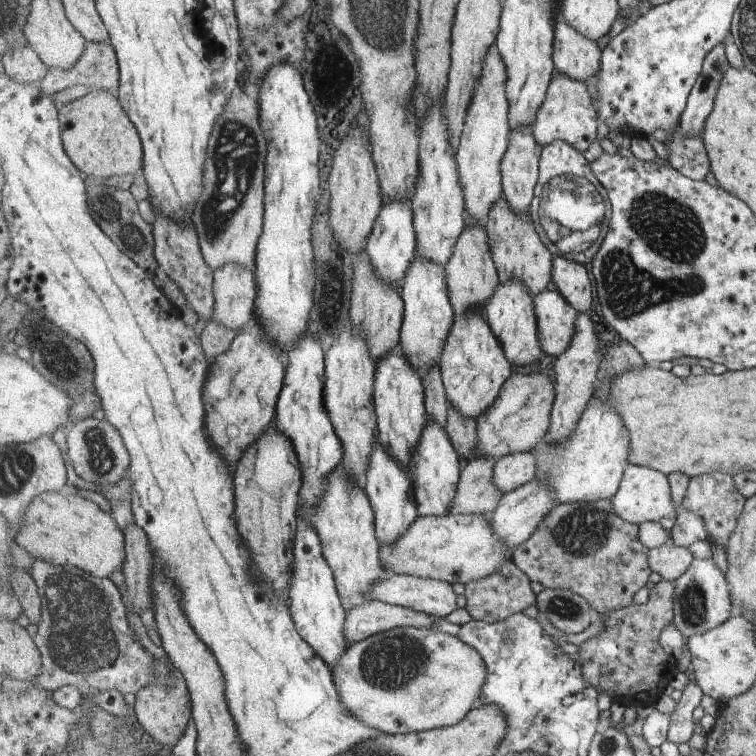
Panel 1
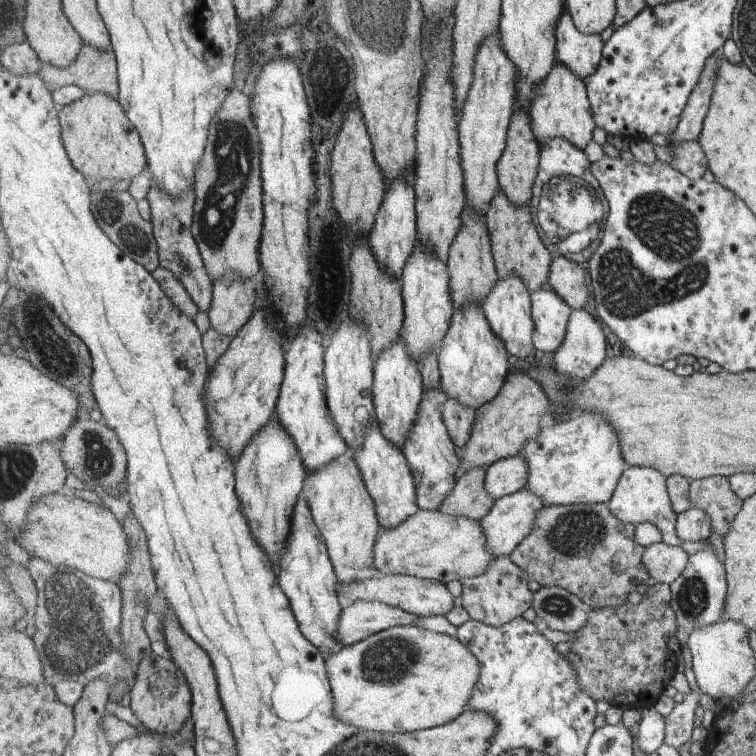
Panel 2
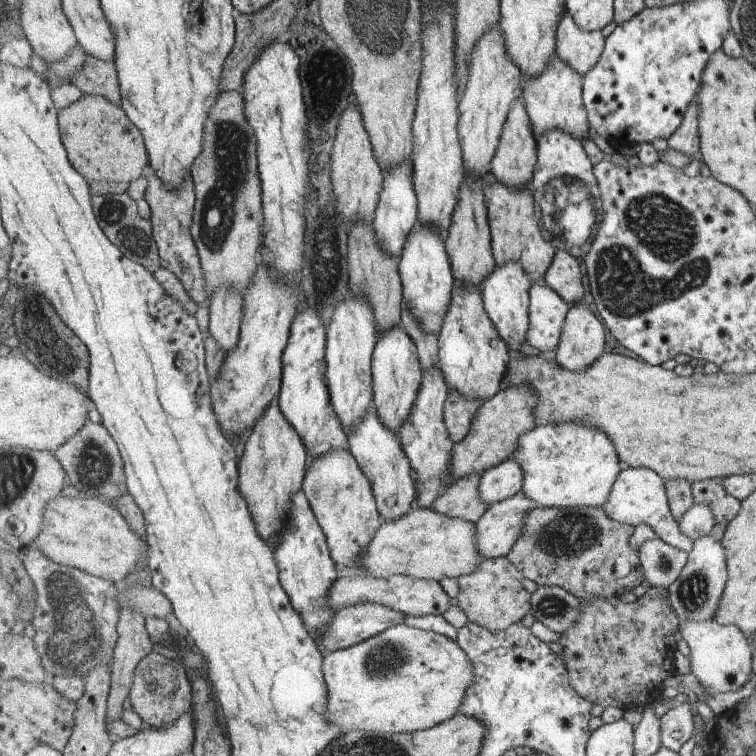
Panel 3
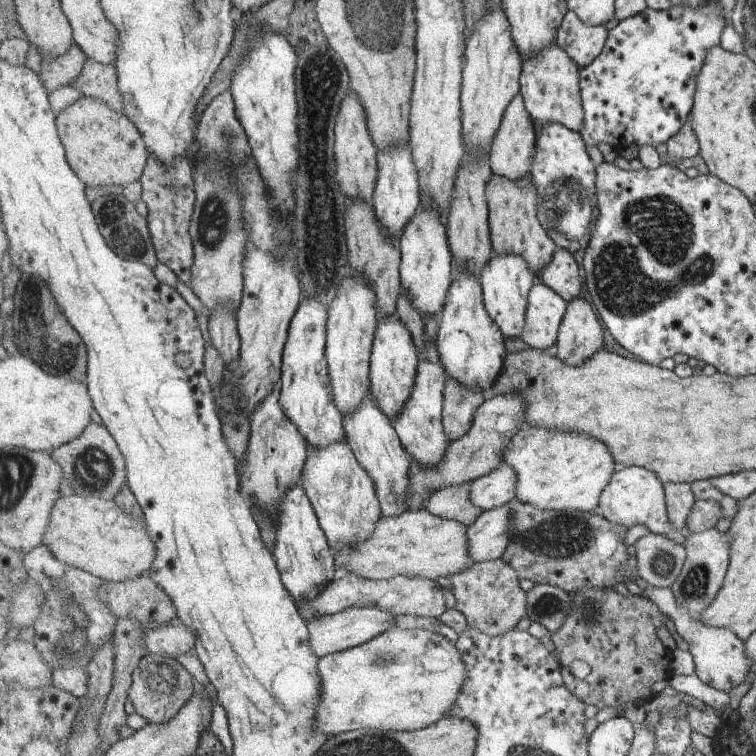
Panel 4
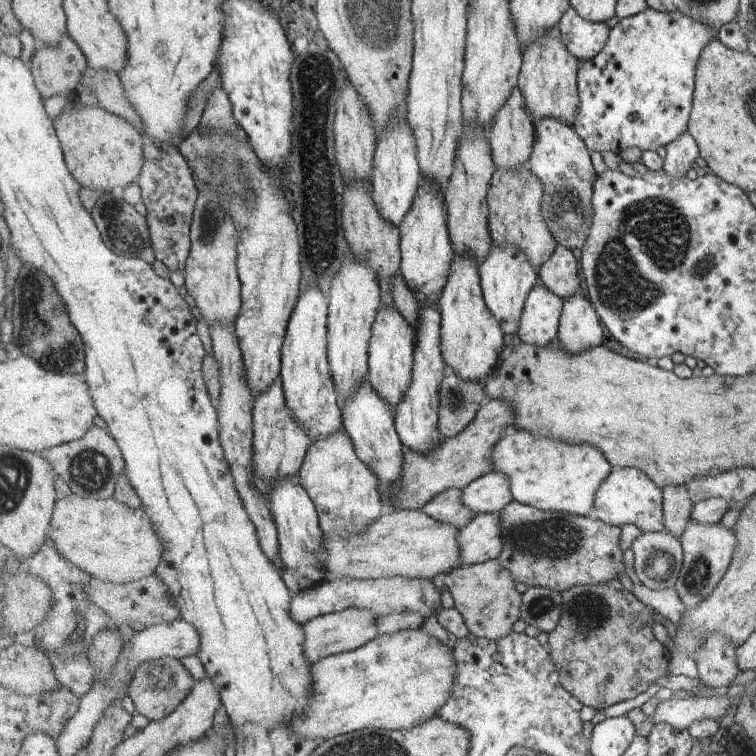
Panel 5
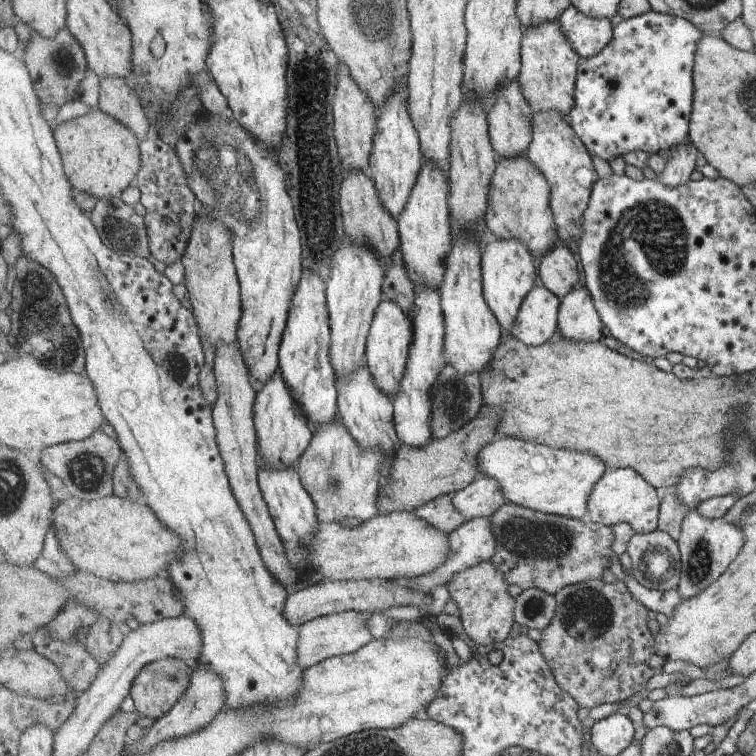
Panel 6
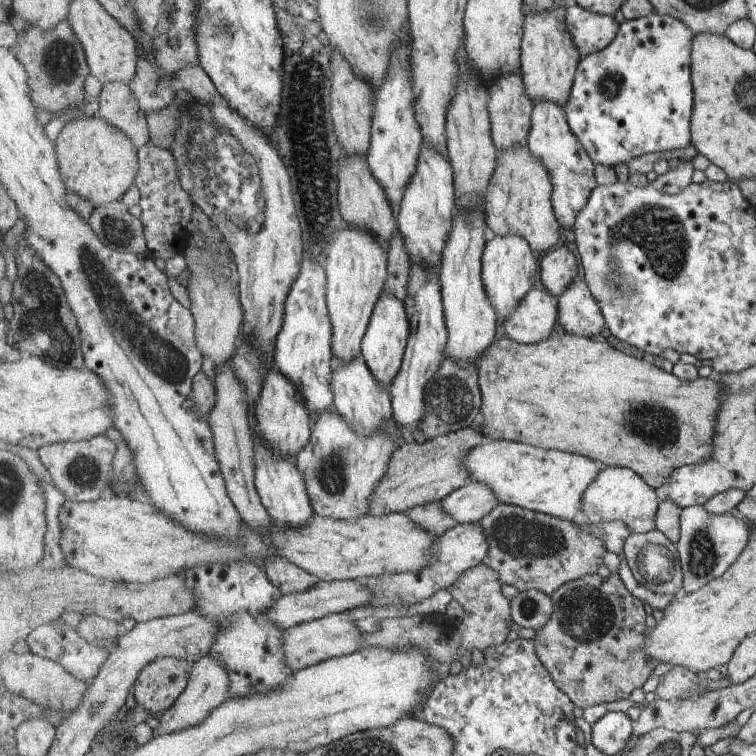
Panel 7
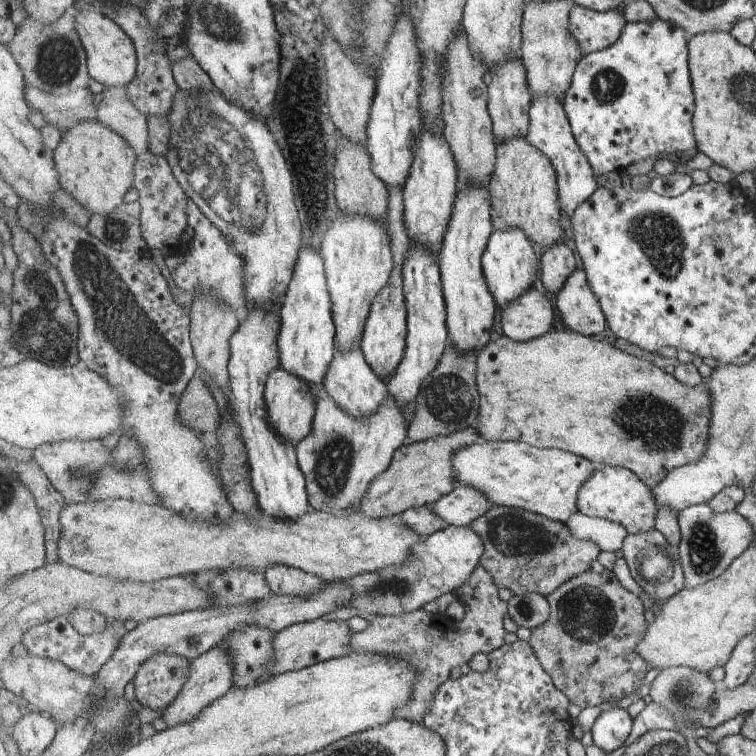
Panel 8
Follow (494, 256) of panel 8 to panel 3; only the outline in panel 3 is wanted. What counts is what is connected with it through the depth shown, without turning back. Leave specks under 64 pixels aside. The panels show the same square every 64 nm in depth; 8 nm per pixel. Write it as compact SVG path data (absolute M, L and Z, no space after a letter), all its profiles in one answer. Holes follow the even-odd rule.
M507 262L505 266L497 265L487 276L485 284L481 287L482 299L487 314L493 319L499 334L508 343L511 350L529 352L527 333L531 328L530 320L530 289L535 284L532 278L523 270L521 264L517 262Z

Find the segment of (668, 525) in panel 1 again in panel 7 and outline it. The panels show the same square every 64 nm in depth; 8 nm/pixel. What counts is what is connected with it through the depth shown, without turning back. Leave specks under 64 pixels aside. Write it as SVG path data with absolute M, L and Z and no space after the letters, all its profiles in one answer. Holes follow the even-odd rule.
M603 467L601 474L589 486L583 497L582 518L593 523L621 521L628 524L631 532L655 530L659 496L655 488L629 467Z

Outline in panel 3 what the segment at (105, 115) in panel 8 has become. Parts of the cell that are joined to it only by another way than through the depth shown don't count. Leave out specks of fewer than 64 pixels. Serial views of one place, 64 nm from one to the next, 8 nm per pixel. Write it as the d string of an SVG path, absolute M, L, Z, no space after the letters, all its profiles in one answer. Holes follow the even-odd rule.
M84 47L80 51L83 52L85 60L81 68L67 78L69 82L77 85L85 95L105 96L113 104L121 105L122 92L116 61L96 58Z

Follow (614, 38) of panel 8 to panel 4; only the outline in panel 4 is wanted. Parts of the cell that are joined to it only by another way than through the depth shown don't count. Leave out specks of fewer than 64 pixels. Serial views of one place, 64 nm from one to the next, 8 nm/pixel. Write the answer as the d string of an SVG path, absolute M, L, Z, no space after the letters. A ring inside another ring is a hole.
M570 10L558 27L556 43L573 58L580 68L587 68L604 53L610 30L605 26L585 24Z

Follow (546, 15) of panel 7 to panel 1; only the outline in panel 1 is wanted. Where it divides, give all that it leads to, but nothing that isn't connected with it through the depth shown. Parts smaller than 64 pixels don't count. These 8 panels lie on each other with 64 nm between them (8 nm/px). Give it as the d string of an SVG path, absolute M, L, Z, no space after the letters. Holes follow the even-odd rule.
M556 71L551 86L549 86L547 98L539 107L537 120L532 128L537 142L542 147L563 140L584 153L597 139L597 120L599 120L599 114L588 84L580 80L573 80L571 76Z

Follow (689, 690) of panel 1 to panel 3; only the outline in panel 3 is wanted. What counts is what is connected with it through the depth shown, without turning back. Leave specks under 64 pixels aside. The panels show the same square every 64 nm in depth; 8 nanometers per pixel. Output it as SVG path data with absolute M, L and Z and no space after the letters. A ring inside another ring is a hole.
M696 698L683 704L676 704L662 717L662 746L679 752L685 742L693 736L693 711L697 707Z

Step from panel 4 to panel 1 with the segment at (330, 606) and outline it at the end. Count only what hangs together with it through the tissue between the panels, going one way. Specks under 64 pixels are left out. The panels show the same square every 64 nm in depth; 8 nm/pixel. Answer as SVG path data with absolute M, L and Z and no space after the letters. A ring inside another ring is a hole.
M392 574L387 580L375 582L367 596L373 601L409 606L429 616L447 617L459 608L459 595L455 594L452 585L445 580Z

